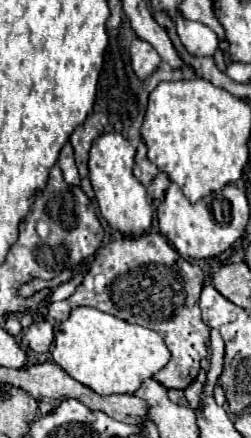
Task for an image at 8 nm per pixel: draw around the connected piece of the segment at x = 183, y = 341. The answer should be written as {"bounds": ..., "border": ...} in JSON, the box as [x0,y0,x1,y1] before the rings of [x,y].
{"bounds":[48,234,210,390],"border":[[[142,234],[142,236],[132,236],[132,238],[124,236],[122,240],[108,242],[94,254],[94,260],[92,260],[90,270],[86,272],[82,284],[76,288],[76,292],[70,298],[50,304],[48,316],[56,322],[62,322],[70,316],[70,312],[76,306],[90,306],[90,308],[98,308],[106,314],[112,314],[116,318],[122,318],[130,324],[140,324],[140,326],[146,326],[146,328],[158,332],[164,338],[166,346],[170,348],[172,358],[170,358],[168,366],[164,366],[164,370],[160,370],[154,378],[166,388],[184,390],[196,378],[196,374],[200,370],[200,360],[208,356],[210,328],[202,322],[200,308],[198,308],[198,298],[200,298],[202,286],[204,286],[202,266],[194,262],[188,268],[188,262],[170,246],[170,242],[162,234]]]}

